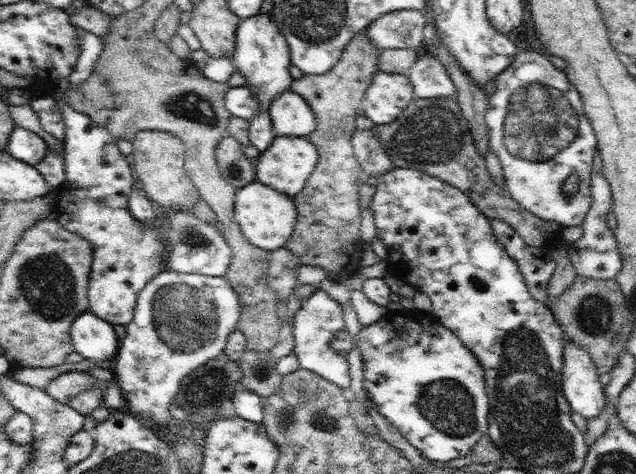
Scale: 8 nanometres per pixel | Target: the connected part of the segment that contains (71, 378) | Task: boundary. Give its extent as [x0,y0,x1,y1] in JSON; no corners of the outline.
[45,370,99,404]

